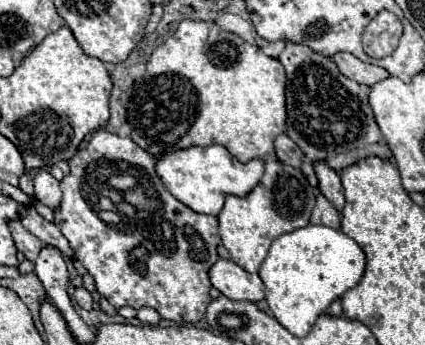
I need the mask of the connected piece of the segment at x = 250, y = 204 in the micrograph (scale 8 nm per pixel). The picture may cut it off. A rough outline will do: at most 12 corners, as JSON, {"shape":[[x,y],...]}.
{"shape":[[265,163],[247,197],[227,195],[219,235],[257,273],[273,239],[309,225],[313,187]]}

